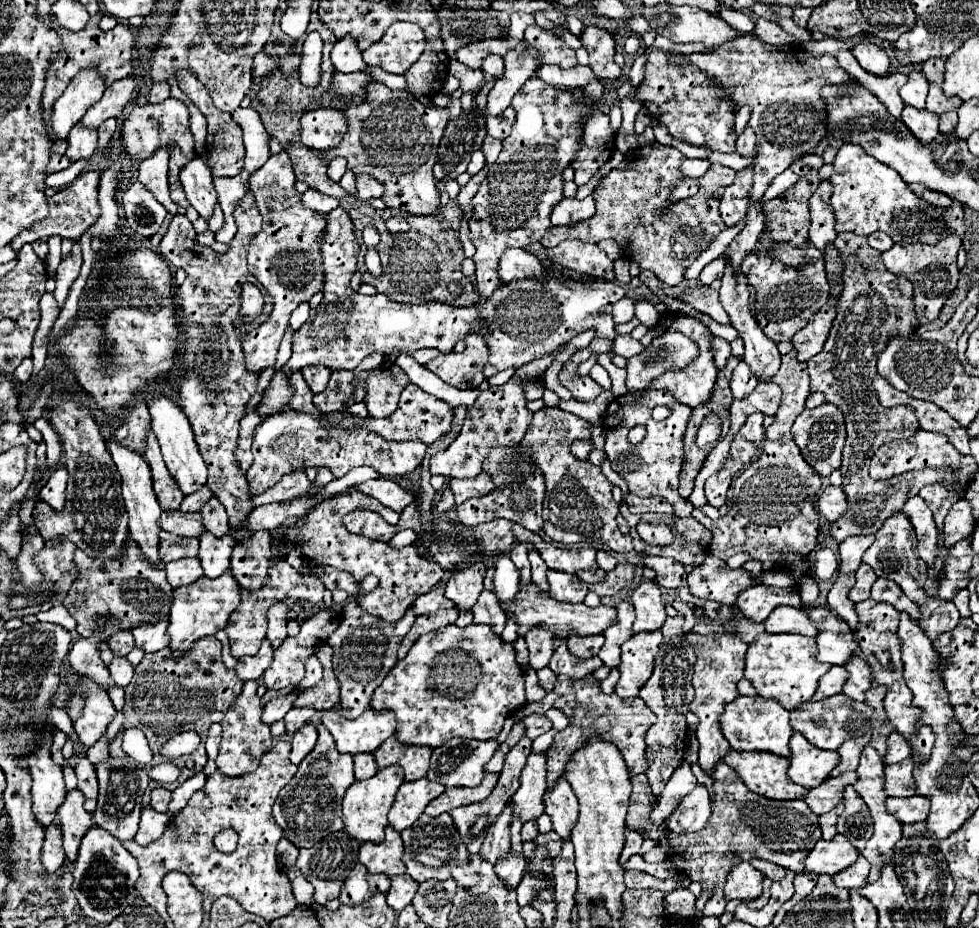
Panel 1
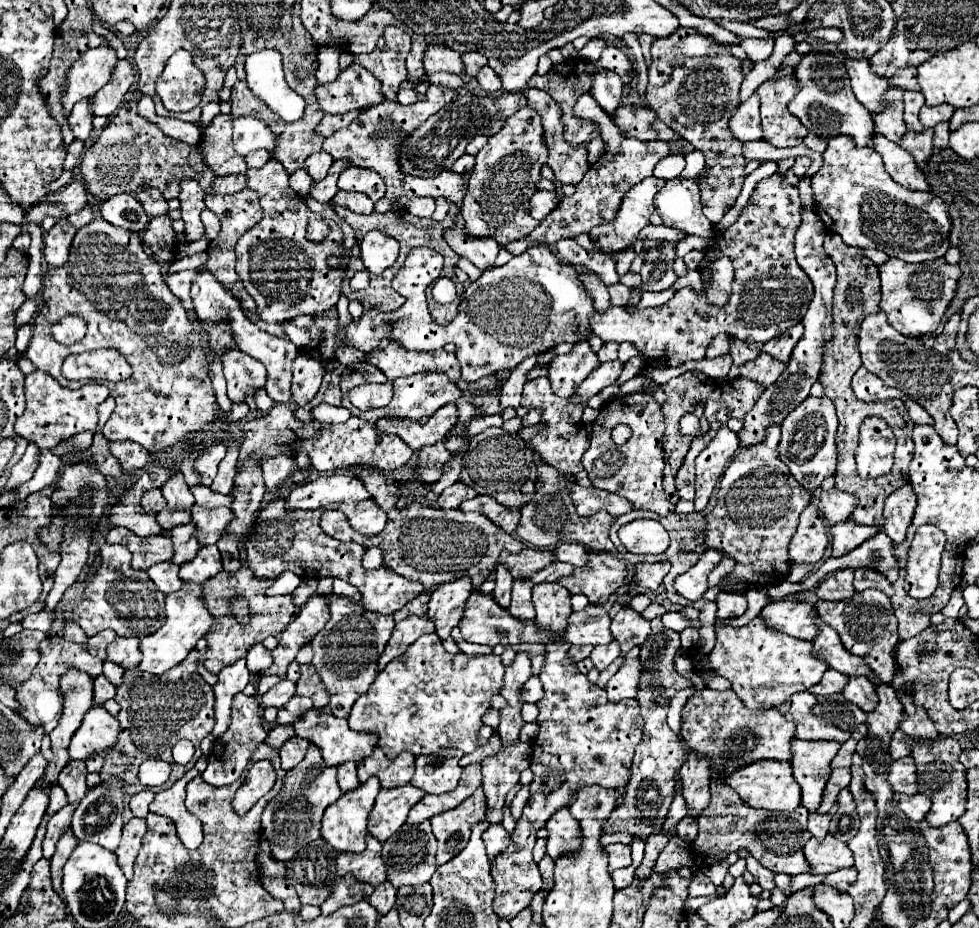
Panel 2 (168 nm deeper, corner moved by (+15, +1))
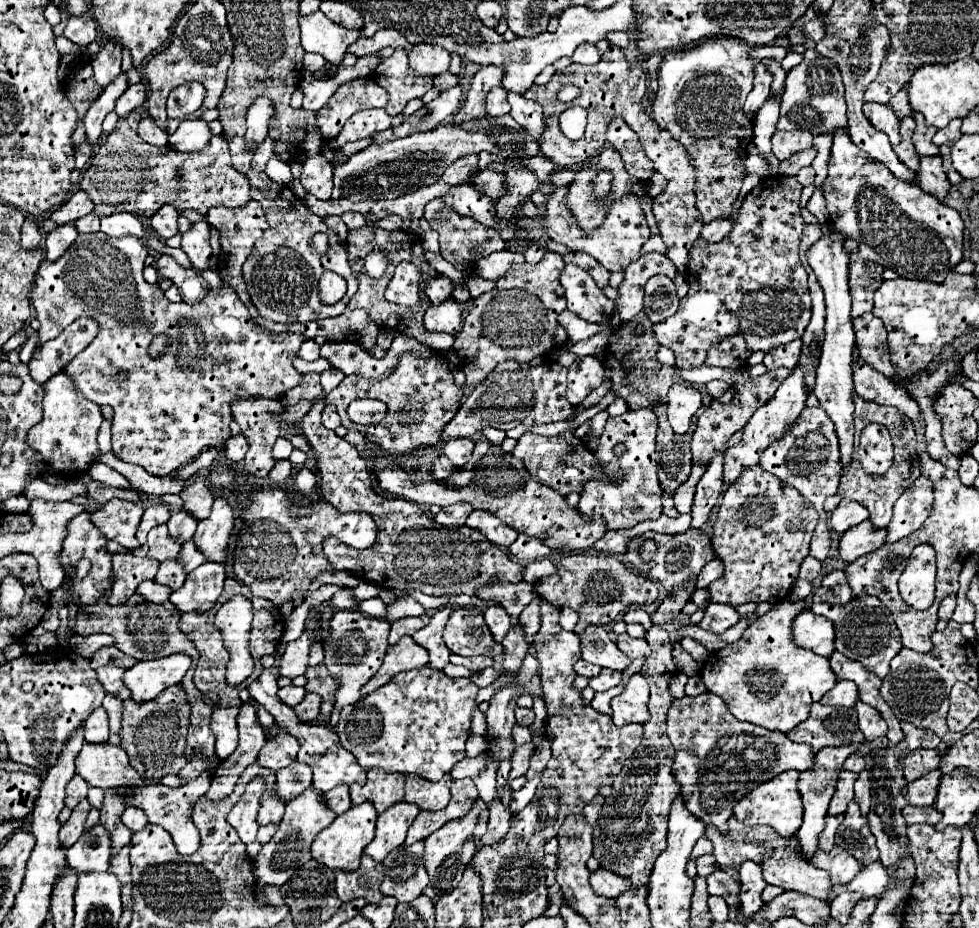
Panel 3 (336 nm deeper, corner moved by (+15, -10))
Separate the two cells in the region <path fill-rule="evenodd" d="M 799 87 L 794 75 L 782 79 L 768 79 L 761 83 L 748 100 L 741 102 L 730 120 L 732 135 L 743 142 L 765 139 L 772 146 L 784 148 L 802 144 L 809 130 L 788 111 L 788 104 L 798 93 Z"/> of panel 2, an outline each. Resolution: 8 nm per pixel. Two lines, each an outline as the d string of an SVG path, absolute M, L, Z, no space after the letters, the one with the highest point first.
M794 75L782 79L768 79L755 90L760 98L763 139L772 146L784 148L802 144L809 130L788 111L788 104L798 93Z
M752 94L748 100L741 102L730 120L732 135L743 142L763 139L761 127L760 98Z

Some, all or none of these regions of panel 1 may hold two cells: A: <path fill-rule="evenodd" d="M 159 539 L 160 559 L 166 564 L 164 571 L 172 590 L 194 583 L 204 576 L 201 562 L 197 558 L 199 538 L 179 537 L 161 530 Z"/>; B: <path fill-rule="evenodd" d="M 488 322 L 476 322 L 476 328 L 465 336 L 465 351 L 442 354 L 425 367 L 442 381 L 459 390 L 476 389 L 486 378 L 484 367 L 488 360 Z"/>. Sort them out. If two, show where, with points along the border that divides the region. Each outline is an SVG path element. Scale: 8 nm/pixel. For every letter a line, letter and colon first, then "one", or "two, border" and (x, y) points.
A: two, border (196, 557), (184, 557), (165, 563)
B: one

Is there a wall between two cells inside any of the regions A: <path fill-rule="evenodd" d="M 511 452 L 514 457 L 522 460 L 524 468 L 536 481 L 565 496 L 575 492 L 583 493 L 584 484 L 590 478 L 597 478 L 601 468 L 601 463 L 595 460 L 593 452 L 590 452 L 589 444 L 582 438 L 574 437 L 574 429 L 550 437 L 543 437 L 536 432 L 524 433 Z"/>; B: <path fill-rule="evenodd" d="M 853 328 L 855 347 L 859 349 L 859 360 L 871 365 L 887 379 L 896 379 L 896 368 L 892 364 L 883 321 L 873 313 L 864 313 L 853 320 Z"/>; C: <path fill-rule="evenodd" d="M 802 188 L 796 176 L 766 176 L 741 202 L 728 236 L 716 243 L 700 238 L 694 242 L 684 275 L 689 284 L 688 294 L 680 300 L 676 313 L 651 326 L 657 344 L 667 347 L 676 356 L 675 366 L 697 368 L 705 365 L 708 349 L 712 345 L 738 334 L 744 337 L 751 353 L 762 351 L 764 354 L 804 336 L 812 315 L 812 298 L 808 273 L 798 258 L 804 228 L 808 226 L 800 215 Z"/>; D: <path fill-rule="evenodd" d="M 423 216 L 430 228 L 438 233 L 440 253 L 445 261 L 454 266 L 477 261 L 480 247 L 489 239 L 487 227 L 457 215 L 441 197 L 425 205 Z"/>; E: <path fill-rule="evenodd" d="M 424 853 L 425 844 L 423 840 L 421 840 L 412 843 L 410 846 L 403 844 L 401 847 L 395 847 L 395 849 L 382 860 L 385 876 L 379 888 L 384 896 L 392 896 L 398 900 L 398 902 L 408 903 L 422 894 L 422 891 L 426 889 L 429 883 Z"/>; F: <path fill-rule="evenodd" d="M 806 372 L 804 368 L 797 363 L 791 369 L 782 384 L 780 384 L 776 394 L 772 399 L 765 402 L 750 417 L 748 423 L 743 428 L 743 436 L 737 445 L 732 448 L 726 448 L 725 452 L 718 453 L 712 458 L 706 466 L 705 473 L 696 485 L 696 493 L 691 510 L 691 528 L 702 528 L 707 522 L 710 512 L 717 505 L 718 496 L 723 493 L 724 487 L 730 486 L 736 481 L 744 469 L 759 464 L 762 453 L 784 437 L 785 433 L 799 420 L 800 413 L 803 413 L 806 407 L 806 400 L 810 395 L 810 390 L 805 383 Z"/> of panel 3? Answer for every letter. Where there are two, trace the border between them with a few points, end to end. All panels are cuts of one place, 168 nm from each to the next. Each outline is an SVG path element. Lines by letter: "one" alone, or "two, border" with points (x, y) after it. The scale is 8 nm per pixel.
A: one
B: one
C: one
D: one
E: one
F: two, border (724, 452), (722, 465), (722, 483), (724, 486)

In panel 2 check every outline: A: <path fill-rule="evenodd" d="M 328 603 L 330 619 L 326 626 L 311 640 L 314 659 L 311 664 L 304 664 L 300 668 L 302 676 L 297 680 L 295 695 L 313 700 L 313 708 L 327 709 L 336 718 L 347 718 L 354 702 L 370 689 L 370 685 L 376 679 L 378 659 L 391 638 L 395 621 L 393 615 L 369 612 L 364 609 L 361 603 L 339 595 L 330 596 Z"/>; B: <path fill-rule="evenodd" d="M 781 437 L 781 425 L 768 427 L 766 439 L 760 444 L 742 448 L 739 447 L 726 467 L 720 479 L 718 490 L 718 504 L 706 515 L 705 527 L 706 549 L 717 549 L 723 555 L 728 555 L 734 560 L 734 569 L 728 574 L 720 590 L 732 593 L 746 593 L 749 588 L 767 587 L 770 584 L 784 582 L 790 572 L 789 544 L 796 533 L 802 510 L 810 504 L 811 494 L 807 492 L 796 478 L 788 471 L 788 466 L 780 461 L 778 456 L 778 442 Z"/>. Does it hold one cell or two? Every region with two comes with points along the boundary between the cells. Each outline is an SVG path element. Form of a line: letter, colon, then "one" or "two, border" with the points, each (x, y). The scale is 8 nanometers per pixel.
A: two, border (312, 663), (327, 690), (327, 709)
B: one

